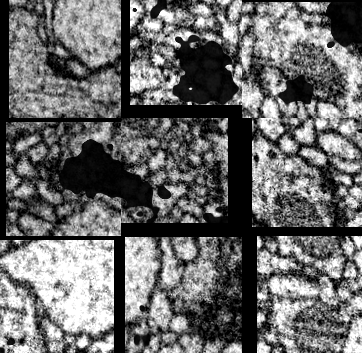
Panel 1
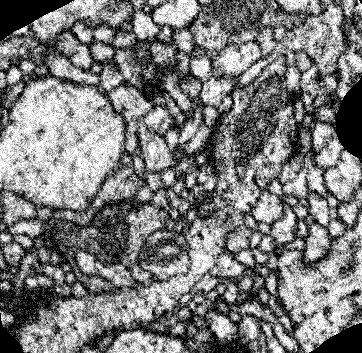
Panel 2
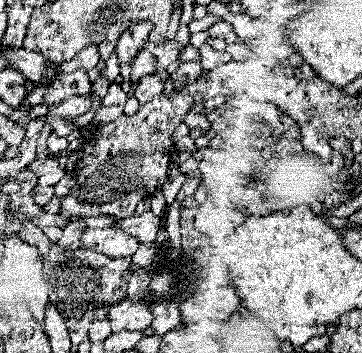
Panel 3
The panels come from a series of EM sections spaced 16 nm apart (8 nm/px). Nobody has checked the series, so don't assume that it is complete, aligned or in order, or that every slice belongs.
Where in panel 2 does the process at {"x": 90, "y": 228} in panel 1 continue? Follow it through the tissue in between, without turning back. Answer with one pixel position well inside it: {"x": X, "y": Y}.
{"x": 61, "y": 140}

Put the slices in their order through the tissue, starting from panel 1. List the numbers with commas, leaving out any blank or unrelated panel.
1, 3, 2

